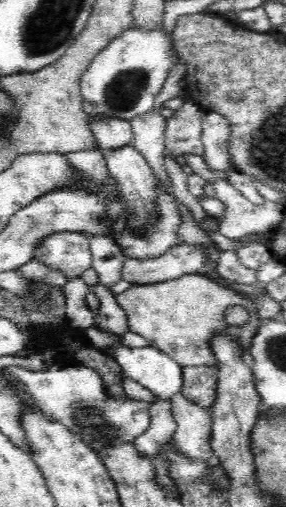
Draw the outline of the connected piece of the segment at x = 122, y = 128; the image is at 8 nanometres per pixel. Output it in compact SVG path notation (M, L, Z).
M100 117L95 121L93 136L102 152L115 152L116 149L127 148L132 145L135 135L131 122L116 117Z

